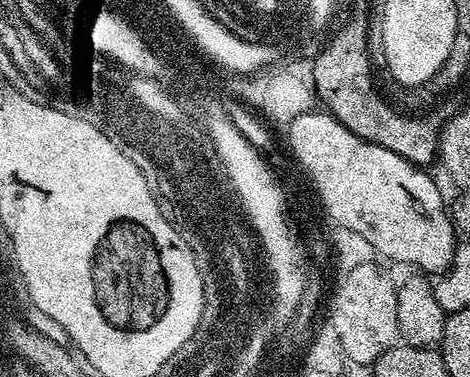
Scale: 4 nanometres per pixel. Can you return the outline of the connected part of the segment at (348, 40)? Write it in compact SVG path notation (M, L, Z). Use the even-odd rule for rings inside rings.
M347 22L342 23L339 27L337 33L334 34L333 37L329 40L329 45L327 43L312 57L311 60L311 83L316 92L316 99L320 101L323 105L324 111L328 112L329 115L334 116L343 126L347 126L347 130L351 130L351 134L355 134L359 138L363 138L367 142L371 142L375 146L383 146L387 150L391 150L391 154L399 154L403 159L407 162L411 162L412 164L416 164L418 166L429 166L429 163L436 161L438 159L437 155L437 145L441 139L441 129L447 119L446 113L441 112L431 112L435 110L429 110L429 113L426 116L419 116L423 114L409 114L413 116L404 116L403 113L400 112L397 108L392 108L391 105L388 104L387 101L384 100L383 97L380 96L379 93L373 89L373 73L374 69L371 67L371 63L369 61L367 44L369 43L370 37L367 35L367 28L351 28Z

